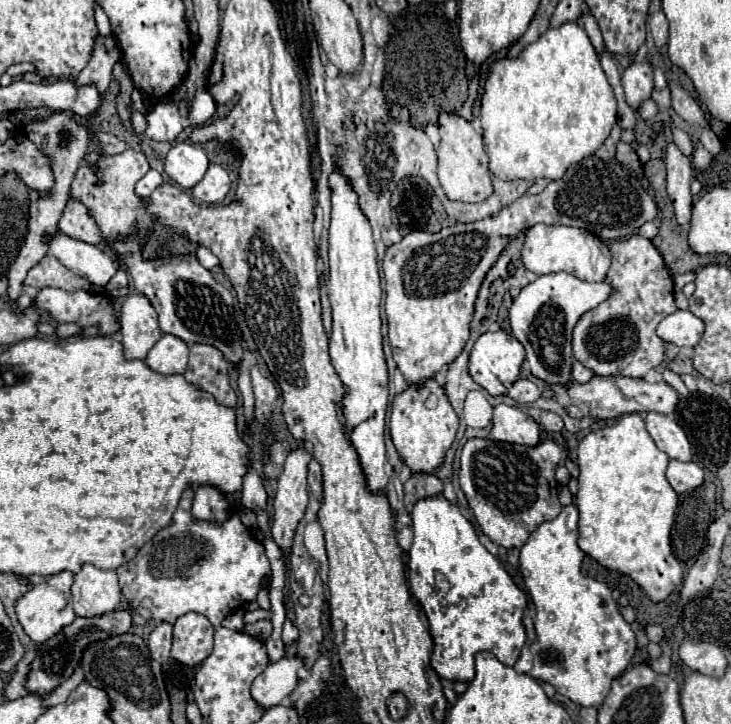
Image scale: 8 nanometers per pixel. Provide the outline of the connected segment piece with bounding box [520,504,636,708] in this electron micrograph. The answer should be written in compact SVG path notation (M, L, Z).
M574 504L564 506L554 520L540 524L520 550L520 574L536 606L536 642L530 646L534 666L530 670L530 676L534 676L534 680L552 684L558 694L570 698L580 706L600 708L610 694L612 680L618 678L630 664L636 652L636 636L630 624L622 618L618 602L612 598L608 584L582 574L582 556L584 552L578 546L578 510Z

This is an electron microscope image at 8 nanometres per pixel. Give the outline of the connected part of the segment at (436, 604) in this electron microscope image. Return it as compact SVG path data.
M442 494L418 500L412 510L414 544L410 548L408 586L416 604L424 610L434 640L432 668L440 678L454 682L470 682L474 678L474 656L482 650L492 652L502 664L514 666L526 642L522 614L526 594L512 582L502 564L480 544L474 526L462 516L460 508L450 504Z

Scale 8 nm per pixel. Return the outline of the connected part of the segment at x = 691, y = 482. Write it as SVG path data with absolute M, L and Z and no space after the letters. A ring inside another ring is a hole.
M670 460L670 466L666 470L666 478L678 494L684 494L684 492L690 492L690 490L702 486L704 470L700 466L696 466L694 462Z

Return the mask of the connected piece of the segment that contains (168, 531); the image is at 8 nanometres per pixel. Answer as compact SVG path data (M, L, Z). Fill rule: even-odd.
M186 488L180 504L174 512L172 522L162 528L152 540L148 540L136 554L134 560L122 564L116 574L120 578L122 594L126 596L132 610L138 610L146 622L170 622L174 624L178 616L186 612L200 612L204 614L214 628L232 612L242 608L244 604L256 600L260 590L260 580L270 576L270 564L266 558L264 546L254 538L254 532L246 528L238 514L232 514L226 524L210 524L208 520L190 520L190 508L194 500L194 490Z

